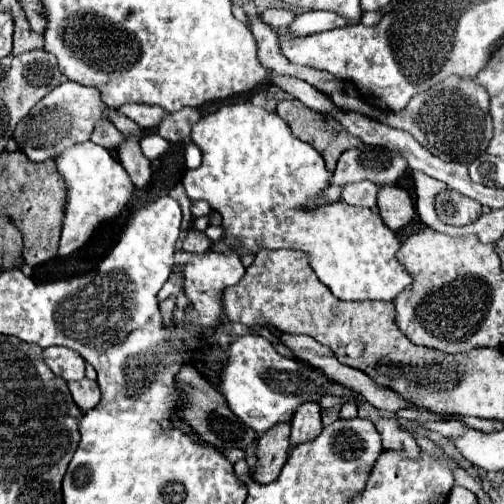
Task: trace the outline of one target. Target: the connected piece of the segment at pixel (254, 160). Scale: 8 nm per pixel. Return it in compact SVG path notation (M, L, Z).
M251 102L225 104L193 126L191 140L201 148L203 160L199 168L185 172L183 186L191 200L205 200L223 216L221 226L225 234L221 240L211 244L213 252L241 256L257 254L261 248L301 250L309 254L309 264L315 274L341 300L395 300L397 294L413 282L409 272L405 272L397 260L397 248L401 242L379 214L371 212L369 208L349 206L343 200L331 204L321 202L309 208L309 204L315 202L329 186L333 174L325 168L321 154L313 150L313 146L295 138L287 122L277 114L253 106Z

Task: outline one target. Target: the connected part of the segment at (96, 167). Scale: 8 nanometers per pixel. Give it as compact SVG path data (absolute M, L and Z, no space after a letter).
M93 142L75 144L57 156L57 168L67 184L67 212L65 226L59 240L57 256L69 256L79 250L99 224L113 220L131 202L135 186L127 176L125 168L107 152L103 146Z

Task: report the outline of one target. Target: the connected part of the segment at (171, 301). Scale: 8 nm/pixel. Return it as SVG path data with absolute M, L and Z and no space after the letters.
M170 297L162 301L159 304L159 306L161 310L163 326L165 326L165 328L173 326L174 324L173 311L175 308L175 297Z

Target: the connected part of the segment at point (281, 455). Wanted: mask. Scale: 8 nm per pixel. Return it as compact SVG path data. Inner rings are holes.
M277 424L259 438L257 444L257 464L253 470L253 480L257 484L273 482L289 456L289 424Z

